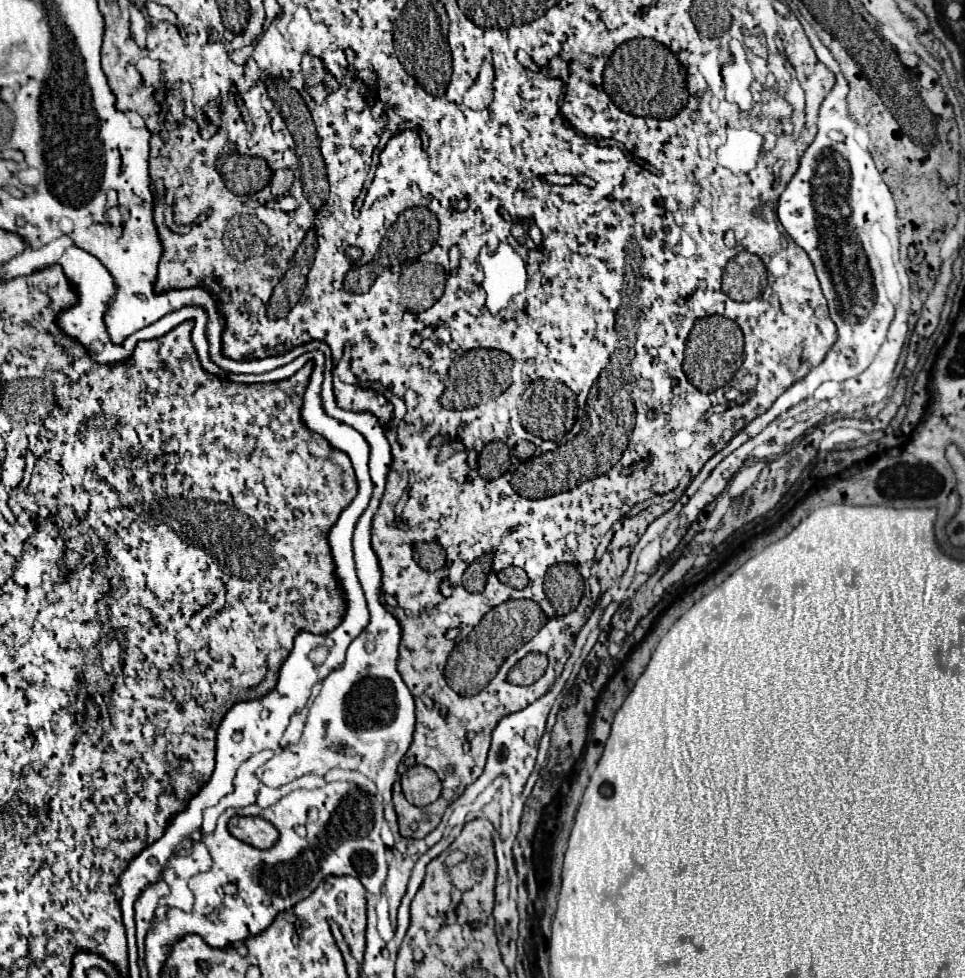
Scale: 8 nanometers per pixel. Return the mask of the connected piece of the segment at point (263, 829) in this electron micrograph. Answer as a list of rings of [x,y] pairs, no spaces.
[[[232,817],[228,829],[236,839],[258,849],[270,849],[280,837],[278,829],[262,817]]]

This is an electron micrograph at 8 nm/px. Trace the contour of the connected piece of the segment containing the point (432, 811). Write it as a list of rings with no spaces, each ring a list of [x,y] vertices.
[[[440,799],[440,803],[430,803],[426,807],[398,807],[398,823],[400,823],[400,835],[422,839],[426,837],[438,823],[444,813],[444,809],[450,805],[450,799]]]

